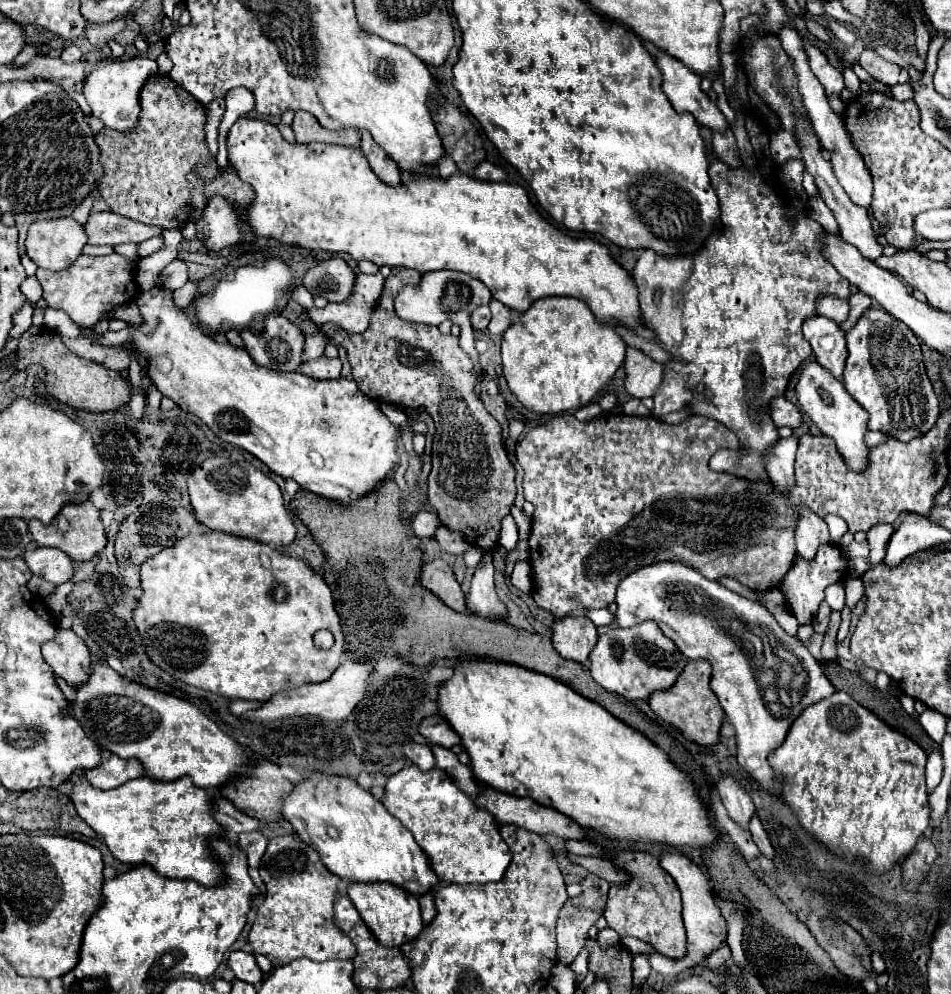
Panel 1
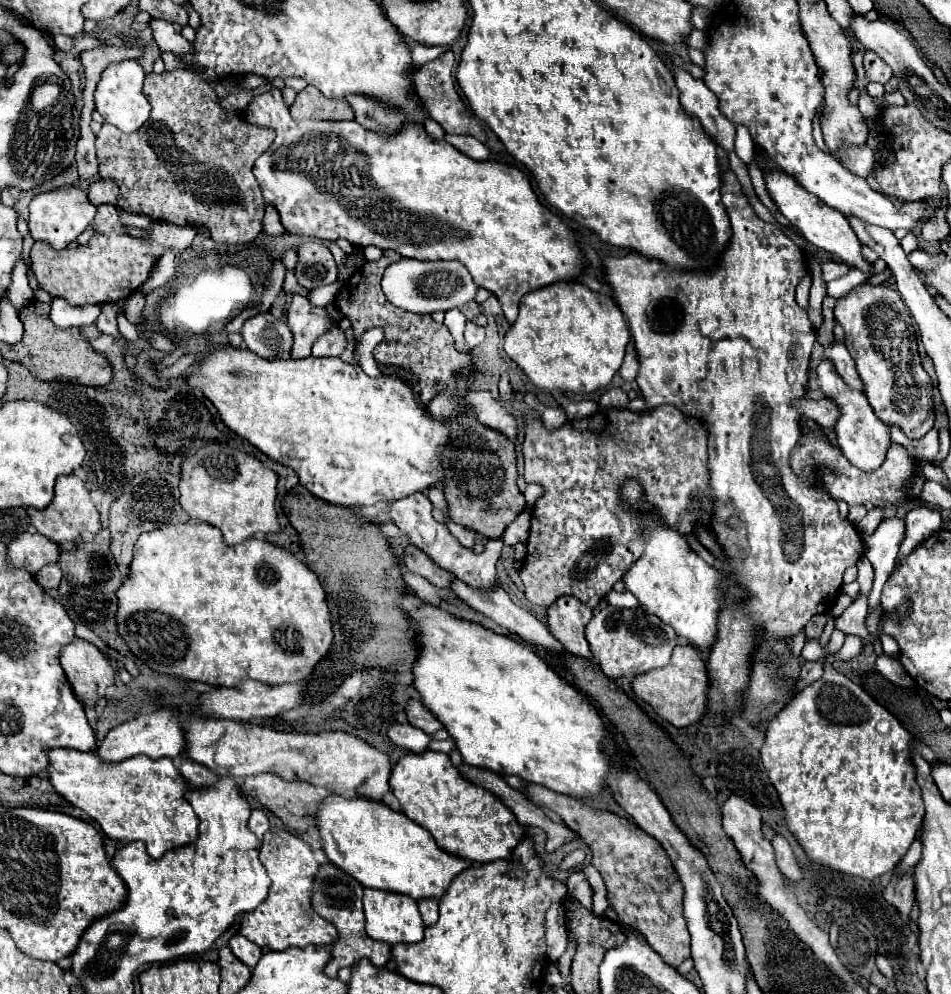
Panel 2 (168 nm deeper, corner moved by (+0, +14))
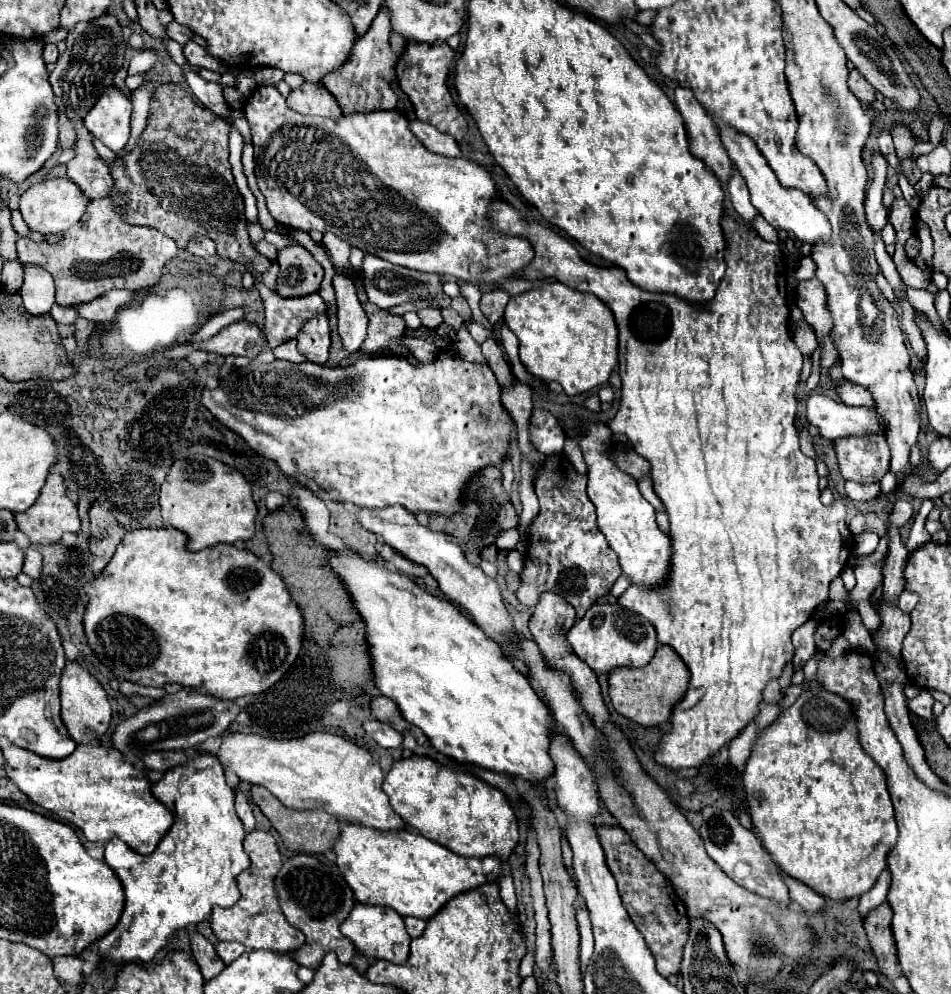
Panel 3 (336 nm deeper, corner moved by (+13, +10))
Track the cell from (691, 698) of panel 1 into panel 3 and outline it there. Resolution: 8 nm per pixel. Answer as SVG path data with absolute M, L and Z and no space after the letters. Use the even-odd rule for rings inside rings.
M658 646L654 658L644 668L612 668L608 674L608 696L622 716L642 724L658 726L668 720L672 706L682 700L688 686L688 668L670 646Z

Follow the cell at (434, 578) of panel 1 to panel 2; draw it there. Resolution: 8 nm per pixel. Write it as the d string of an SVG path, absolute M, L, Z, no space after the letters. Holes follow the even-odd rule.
M409 544L405 548L405 566L407 566L409 572L427 578L429 582L433 582L439 588L449 588L451 582L455 580L455 576L451 572L437 566L423 550L415 548L413 544Z

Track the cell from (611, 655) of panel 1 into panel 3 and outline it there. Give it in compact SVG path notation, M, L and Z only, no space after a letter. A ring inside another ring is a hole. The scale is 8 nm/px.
M594 604L588 608L584 618L576 620L568 630L568 642L576 656L584 660L594 672L610 672L616 666L642 668L656 652L656 630L640 614L622 608L620 604Z

